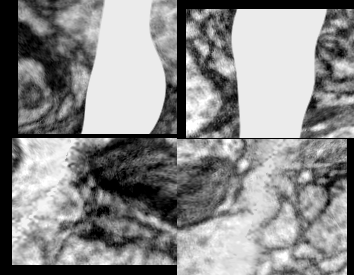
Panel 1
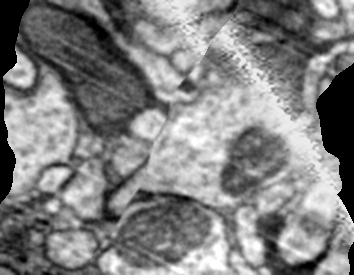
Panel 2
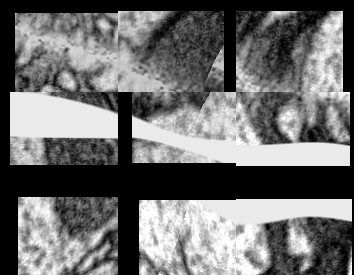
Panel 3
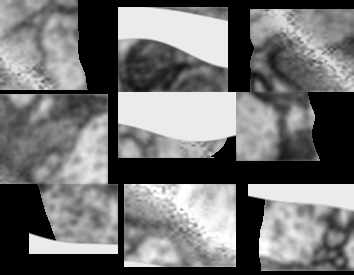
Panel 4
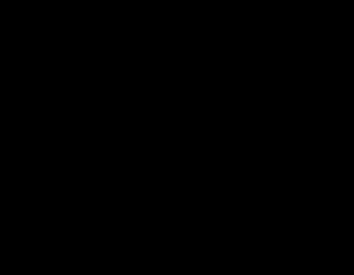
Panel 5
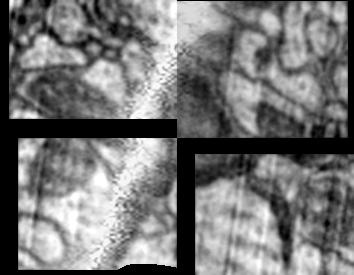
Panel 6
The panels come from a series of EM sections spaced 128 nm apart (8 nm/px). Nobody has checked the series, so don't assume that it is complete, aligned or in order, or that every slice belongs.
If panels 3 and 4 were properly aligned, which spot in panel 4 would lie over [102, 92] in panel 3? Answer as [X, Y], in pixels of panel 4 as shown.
[156, 79]

